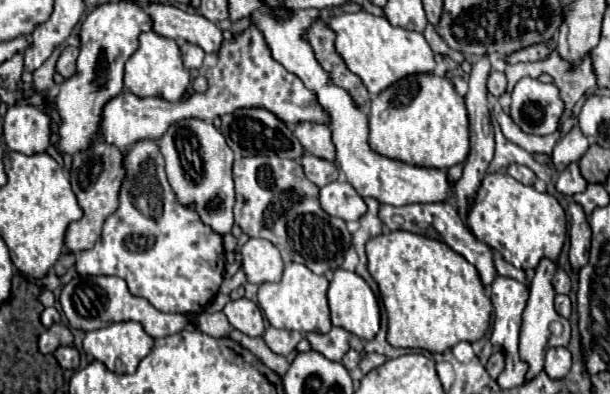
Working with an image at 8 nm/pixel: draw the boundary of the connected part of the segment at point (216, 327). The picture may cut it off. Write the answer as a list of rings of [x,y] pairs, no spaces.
[[[203,312],[197,318],[197,328],[209,336],[223,338],[231,332],[231,324],[227,322],[223,312]]]

